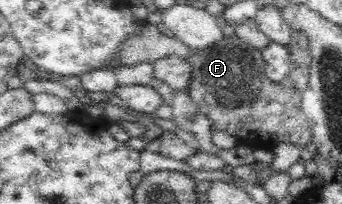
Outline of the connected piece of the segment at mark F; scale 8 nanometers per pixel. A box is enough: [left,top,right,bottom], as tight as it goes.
[105,22,312,151]

